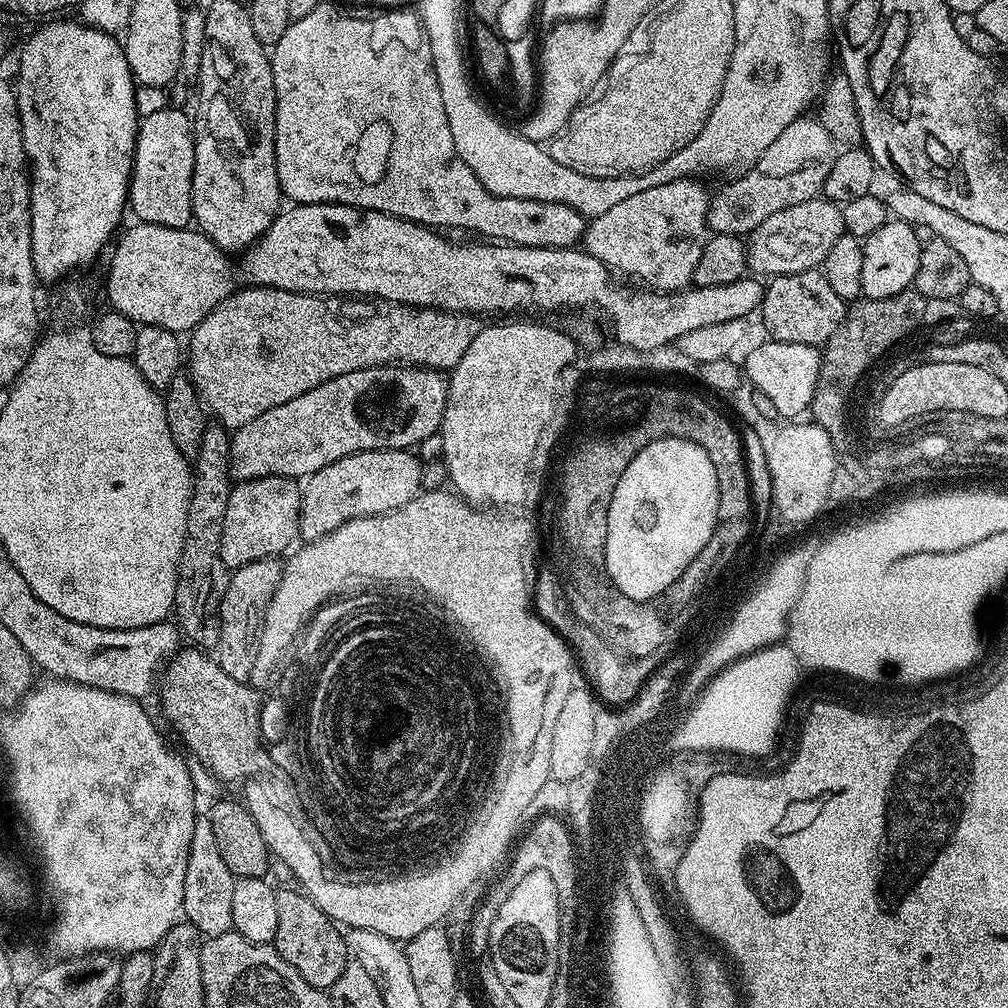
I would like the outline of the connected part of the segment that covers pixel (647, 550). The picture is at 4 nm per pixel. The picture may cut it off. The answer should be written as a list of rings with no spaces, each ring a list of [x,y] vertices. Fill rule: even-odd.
[[[662,438],[660,445],[640,452],[620,480],[616,500],[612,500],[612,520],[608,520],[608,562],[602,568],[612,568],[612,576],[624,588],[626,598],[655,601],[655,596],[663,597],[682,570],[698,558],[698,550],[710,542],[720,519],[718,474],[714,474],[710,454],[694,442],[683,444],[682,438]]]

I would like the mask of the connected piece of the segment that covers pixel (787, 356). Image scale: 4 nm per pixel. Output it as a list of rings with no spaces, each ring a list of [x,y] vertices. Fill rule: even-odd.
[[[769,339],[768,344],[760,344],[742,363],[742,372],[746,377],[747,383],[753,389],[761,391],[770,398],[775,411],[782,414],[784,418],[800,418],[800,416],[809,411],[812,406],[812,400],[815,398],[816,383],[819,380],[821,349],[814,344],[791,344],[790,342],[782,342],[781,340]]]

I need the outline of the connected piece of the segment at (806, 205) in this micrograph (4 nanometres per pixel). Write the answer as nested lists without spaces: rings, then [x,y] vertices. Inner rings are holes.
[[[823,198],[798,202],[798,206],[790,206],[786,210],[778,210],[778,214],[770,214],[766,222],[748,233],[748,268],[761,272],[756,274],[764,278],[819,269],[826,254],[830,254],[830,246],[834,246],[834,242],[838,242],[838,238],[843,235],[844,214],[841,205],[832,204]]]

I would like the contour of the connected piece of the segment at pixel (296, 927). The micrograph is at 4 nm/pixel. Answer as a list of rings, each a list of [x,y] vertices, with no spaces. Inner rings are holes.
[[[281,887],[276,893],[278,930],[275,950],[282,959],[290,962],[290,966],[294,966],[294,970],[298,970],[298,974],[302,974],[302,978],[306,978],[306,982],[310,982],[310,986],[331,990],[334,982],[338,982],[338,974],[342,974],[350,962],[344,932],[303,891],[293,888]]]

